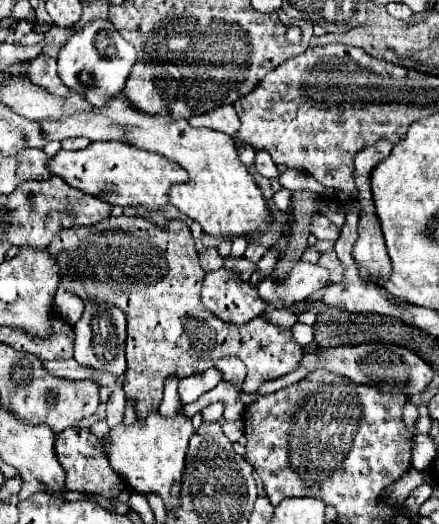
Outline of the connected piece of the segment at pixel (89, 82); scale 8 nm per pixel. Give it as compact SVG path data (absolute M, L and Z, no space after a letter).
M97 19L85 25L81 31L75 31L59 51L59 77L61 81L85 97L93 107L103 109L109 99L113 99L127 81L127 75L137 59L137 51L131 43L115 31L113 23Z

